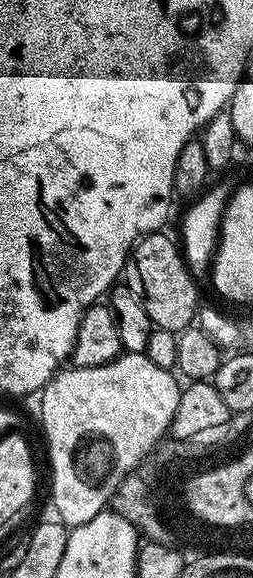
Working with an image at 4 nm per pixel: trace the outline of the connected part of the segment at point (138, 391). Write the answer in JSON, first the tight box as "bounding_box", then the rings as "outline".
{"bounding_box":[40,352,182,525],"outline":[[[127,352],[100,367],[66,367],[51,377],[40,393],[42,429],[50,452],[50,497],[58,512],[57,520],[63,525],[88,523],[88,519],[103,512],[121,481],[133,474],[138,464],[169,434],[172,415],[176,415],[176,403],[180,403],[182,394],[177,380],[171,370],[158,367],[145,353]]]}

